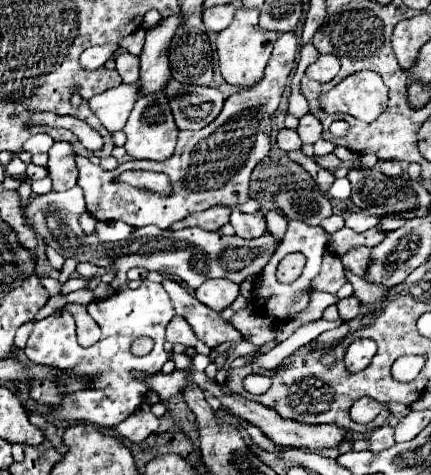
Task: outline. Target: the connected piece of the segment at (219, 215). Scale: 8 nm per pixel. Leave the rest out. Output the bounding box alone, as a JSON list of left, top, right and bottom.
[171,206,231,232]

